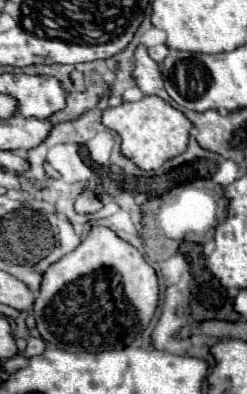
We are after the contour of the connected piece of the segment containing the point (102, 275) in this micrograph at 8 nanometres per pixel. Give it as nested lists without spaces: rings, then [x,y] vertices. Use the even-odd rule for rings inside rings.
[[[92,226],[82,244],[42,276],[34,302],[36,328],[48,346],[66,352],[104,352],[132,344],[158,306],[158,278],[142,254],[110,228]]]

